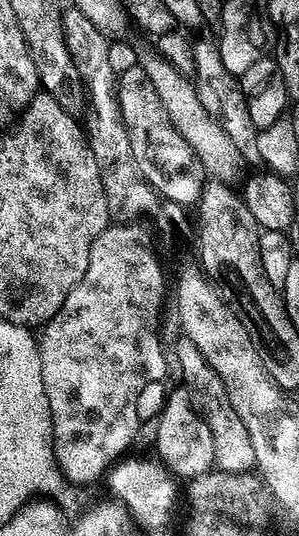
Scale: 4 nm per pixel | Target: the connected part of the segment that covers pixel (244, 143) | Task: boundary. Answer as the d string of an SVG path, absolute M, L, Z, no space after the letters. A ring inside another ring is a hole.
M195 41L193 45L195 72L192 81L200 96L200 102L204 104L204 108L208 108L208 112L218 121L220 128L224 128L224 132L228 132L228 136L234 141L236 148L240 148L247 167L261 167L260 152L256 148L256 136L259 131L252 124L252 116L242 91L241 81L232 72L228 72L228 68L224 68L224 60L220 60L217 45L211 41L210 43Z

